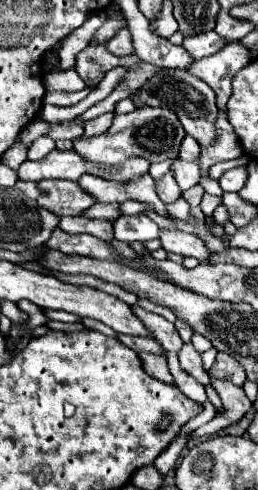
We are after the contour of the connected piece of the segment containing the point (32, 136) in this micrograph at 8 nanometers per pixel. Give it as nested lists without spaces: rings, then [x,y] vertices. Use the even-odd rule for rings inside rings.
[[[35,119],[35,121],[31,121],[31,123],[21,131],[19,141],[25,143],[25,145],[31,145],[37,137],[47,135],[47,131],[49,131],[49,125],[47,125],[45,121],[41,121],[41,119]]]

